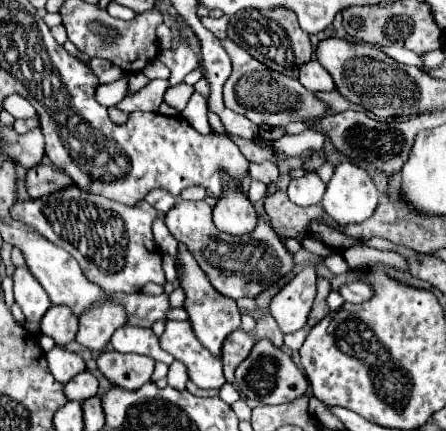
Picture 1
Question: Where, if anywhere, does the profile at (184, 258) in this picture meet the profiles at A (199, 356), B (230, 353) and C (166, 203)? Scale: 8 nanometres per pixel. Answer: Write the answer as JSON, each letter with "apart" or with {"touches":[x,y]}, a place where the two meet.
{"A":{"touches":[201,342]},"B":{"touches":[224,339]},"C":"apart"}

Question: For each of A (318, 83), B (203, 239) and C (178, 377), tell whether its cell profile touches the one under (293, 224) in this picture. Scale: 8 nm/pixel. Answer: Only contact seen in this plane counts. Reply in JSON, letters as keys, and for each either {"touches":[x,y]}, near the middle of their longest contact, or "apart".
{"A":"apart","B":{"touches":[276,233]},"C":"apart"}

